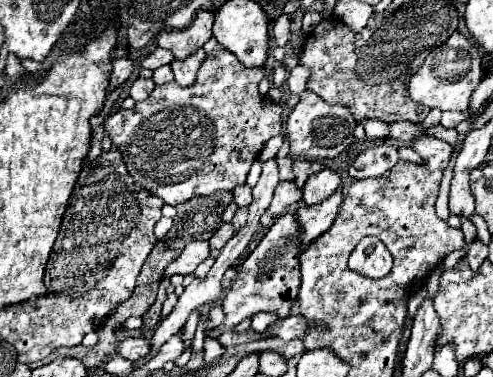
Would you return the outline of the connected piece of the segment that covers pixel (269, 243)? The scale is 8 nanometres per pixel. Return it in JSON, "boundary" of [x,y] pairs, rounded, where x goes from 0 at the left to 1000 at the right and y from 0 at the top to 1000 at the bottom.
{"boundary":[[[592,562],[576,568],[556,589],[556,599],[540,615],[540,626],[527,637],[527,647],[503,674],[503,684],[487,706],[483,743],[462,769],[450,822],[458,833],[454,854],[430,881],[434,897],[446,886],[471,875],[479,859],[487,859],[499,838],[519,828],[548,828],[564,833],[568,844],[580,844],[604,790],[609,764],[609,599],[600,589],[600,573]]]}

